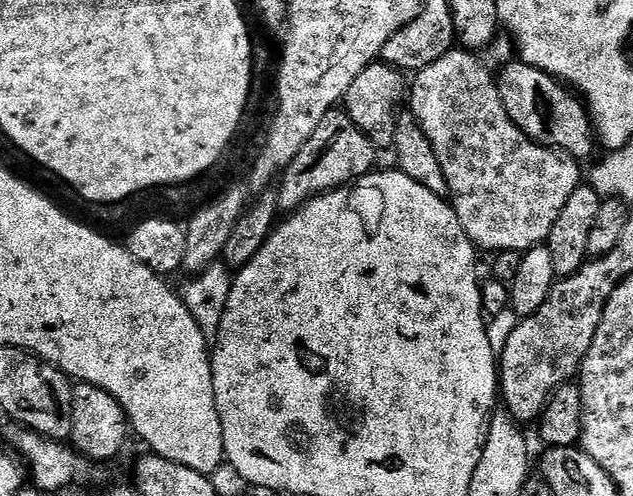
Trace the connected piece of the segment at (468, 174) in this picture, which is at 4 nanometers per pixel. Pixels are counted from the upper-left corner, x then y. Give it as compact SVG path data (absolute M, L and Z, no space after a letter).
M457 46L439 62L433 62L416 73L411 80L407 104L427 134L435 150L435 158L439 158L439 166L443 166L443 176L449 186L448 199L470 242L482 253L524 254L548 241L559 214L563 214L563 208L567 206L567 200L577 188L582 187L582 165L560 151L538 144L515 126L507 114L507 106L503 106L494 73L489 73L488 66L477 56L480 55Z

